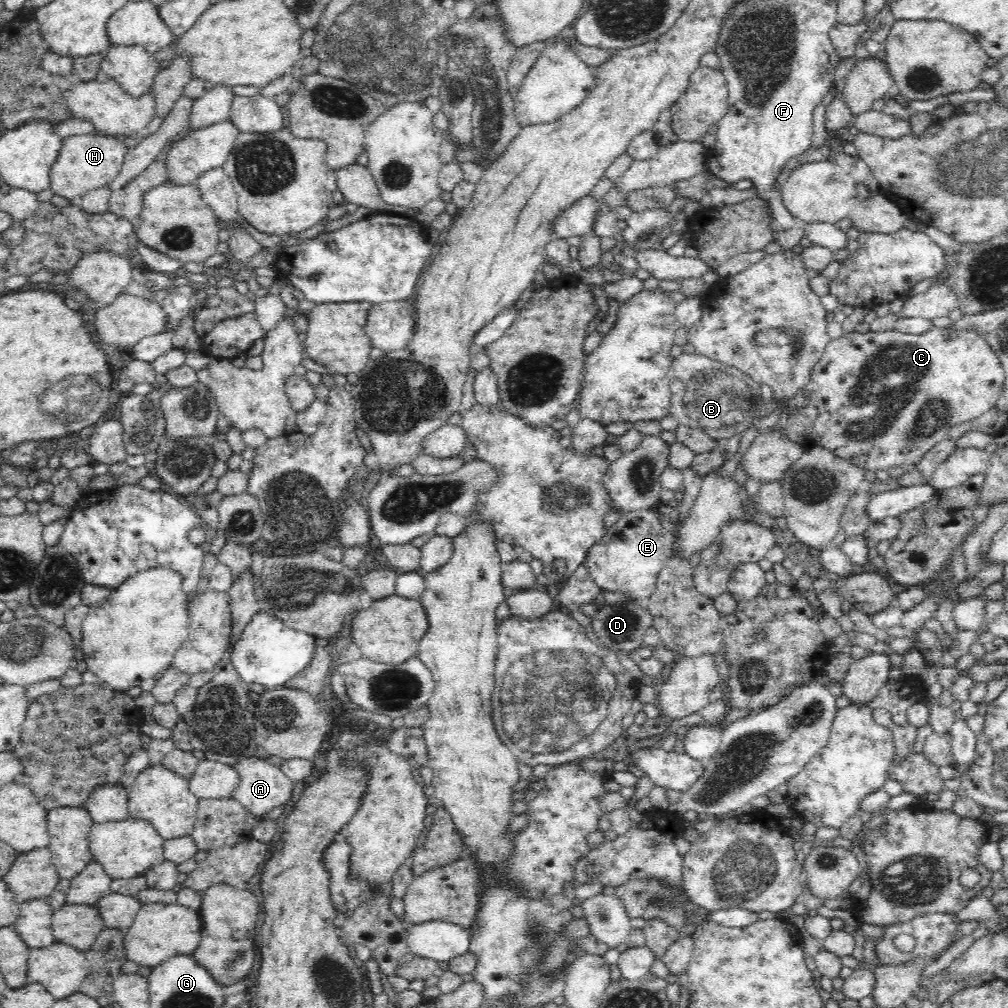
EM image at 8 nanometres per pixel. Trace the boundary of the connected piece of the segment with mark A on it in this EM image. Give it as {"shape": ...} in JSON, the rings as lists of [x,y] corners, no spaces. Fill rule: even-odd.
{"shape":[[[250,756],[236,762],[234,767],[240,775],[240,786],[231,796],[255,815],[266,814],[290,800],[293,780],[280,767],[268,763],[266,758]]]}

